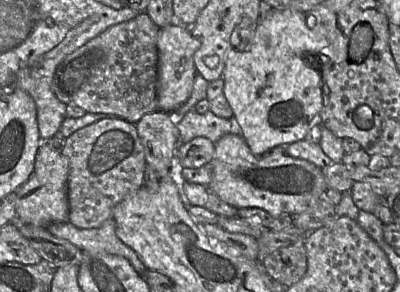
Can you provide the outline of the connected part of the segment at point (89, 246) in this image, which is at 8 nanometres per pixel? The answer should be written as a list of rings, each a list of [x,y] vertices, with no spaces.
[[[113,218],[107,219],[100,227],[92,229],[80,229],[69,221],[52,223],[46,228],[52,235],[69,241],[82,252],[122,256],[141,275],[141,259],[121,243],[116,234],[116,223]]]

